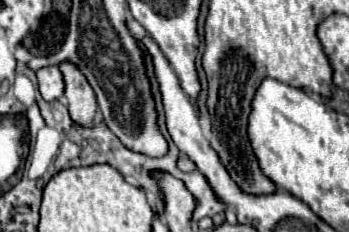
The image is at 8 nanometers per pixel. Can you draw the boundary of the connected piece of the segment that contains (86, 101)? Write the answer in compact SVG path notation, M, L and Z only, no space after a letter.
M63 62L59 68L65 78L65 98L69 102L71 120L91 128L97 114L97 100L89 82L85 82L85 76L71 62Z

